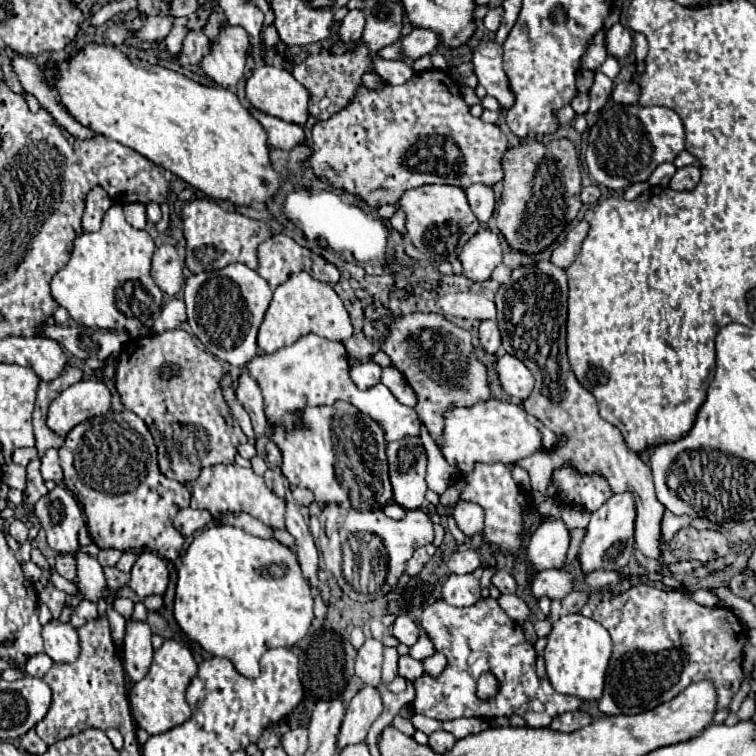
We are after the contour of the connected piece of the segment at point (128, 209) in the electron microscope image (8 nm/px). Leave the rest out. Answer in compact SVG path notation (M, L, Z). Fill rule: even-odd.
M142 203L124 205L124 213L126 213L126 221L132 227L136 227L136 229L144 229L146 227L146 207Z

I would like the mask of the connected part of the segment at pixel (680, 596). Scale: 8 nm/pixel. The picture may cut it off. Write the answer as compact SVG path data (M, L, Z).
M634 585L626 593L600 601L594 609L594 621L608 629L614 649L606 673L604 695L598 709L604 715L638 715L650 711L670 699L694 681L710 679L718 689L718 709L730 705L734 693L740 689L742 675L742 649L746 645L746 629L738 617L724 607L702 607L688 599L682 591L664 591L650 585Z

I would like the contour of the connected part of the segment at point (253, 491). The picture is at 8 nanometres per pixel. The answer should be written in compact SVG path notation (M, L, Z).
M212 465L202 469L200 477L192 485L192 509L208 509L214 517L218 517L220 511L244 511L252 517L260 519L268 527L284 529L284 513L286 513L286 501L278 495L274 495L264 479L256 475L252 469L244 469L240 465Z

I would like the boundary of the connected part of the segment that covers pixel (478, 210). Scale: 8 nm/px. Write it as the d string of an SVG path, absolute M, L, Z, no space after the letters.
M472 185L470 189L466 189L470 207L474 211L474 215L478 217L480 223L488 223L488 219L492 217L494 211L494 191L492 187L486 185Z

